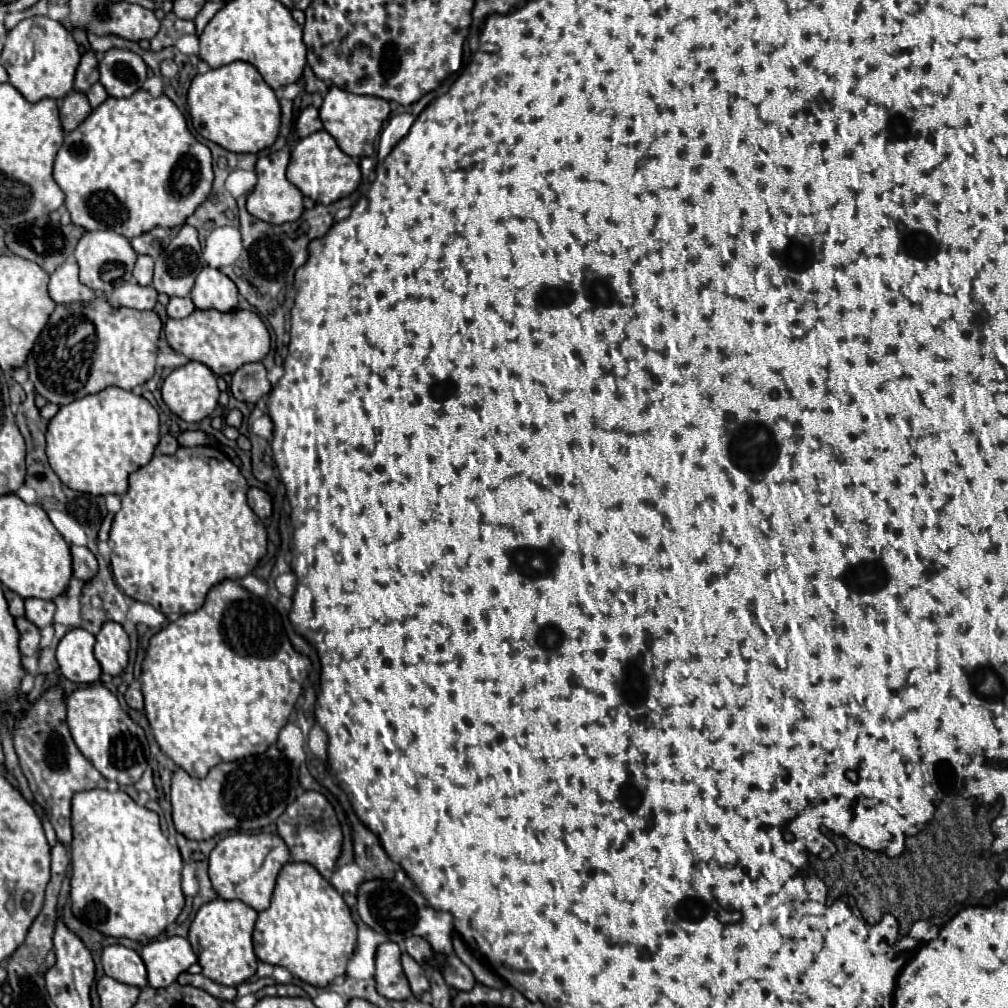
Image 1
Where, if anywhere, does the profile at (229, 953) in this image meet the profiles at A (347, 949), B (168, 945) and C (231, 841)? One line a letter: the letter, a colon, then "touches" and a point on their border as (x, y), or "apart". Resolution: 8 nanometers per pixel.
A: touches (252, 939)
B: touches (192, 949)
C: touches (240, 900)

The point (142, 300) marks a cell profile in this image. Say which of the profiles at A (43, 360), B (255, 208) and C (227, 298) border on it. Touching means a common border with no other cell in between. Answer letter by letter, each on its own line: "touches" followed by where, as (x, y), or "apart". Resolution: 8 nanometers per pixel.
A: touches (127, 306)
B: apart
C: apart

